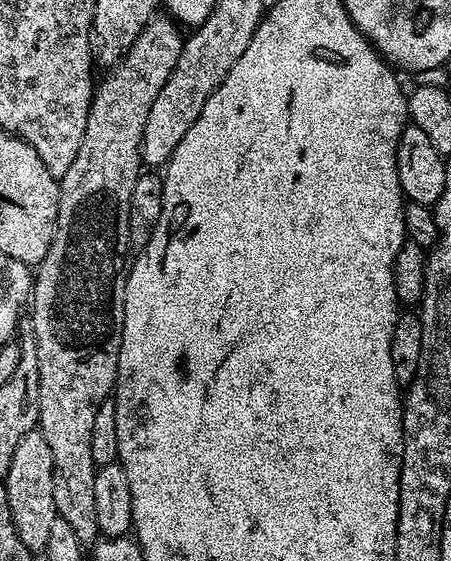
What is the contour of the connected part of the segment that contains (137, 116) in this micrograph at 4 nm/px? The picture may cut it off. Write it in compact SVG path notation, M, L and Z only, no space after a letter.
M153 17L141 29L133 45L122 59L110 68L108 79L98 80L91 96L91 108L87 118L85 137L81 137L81 149L73 157L73 165L65 169L59 179L59 212L55 226L55 239L49 245L49 253L37 264L29 300L29 322L37 345L37 369L39 370L39 421L37 430L49 441L49 453L53 453L53 501L56 516L69 521L77 541L91 545L100 538L97 525L97 509L93 481L97 464L89 450L89 436L93 434L93 417L97 409L108 402L115 390L121 333L123 332L123 298L129 270L129 201L133 197L133 185L141 174L139 150L143 144L145 120L149 109L161 93L161 85L169 81L177 57L181 57L184 32L174 18Z

